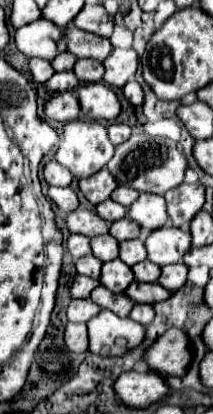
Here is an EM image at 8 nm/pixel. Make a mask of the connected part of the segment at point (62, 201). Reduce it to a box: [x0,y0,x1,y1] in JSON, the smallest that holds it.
[49,186,79,214]

